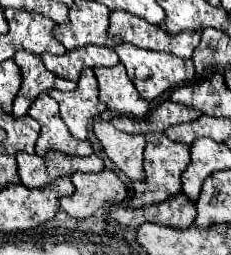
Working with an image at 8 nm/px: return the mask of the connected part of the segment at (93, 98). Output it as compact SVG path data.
M85 67L85 71L81 71L81 79L79 79L75 91L63 93L63 91L51 89L49 95L59 103L61 119L69 127L71 135L79 141L87 139L89 121L107 109L99 101L99 83L95 79L93 69L89 69L89 67Z

